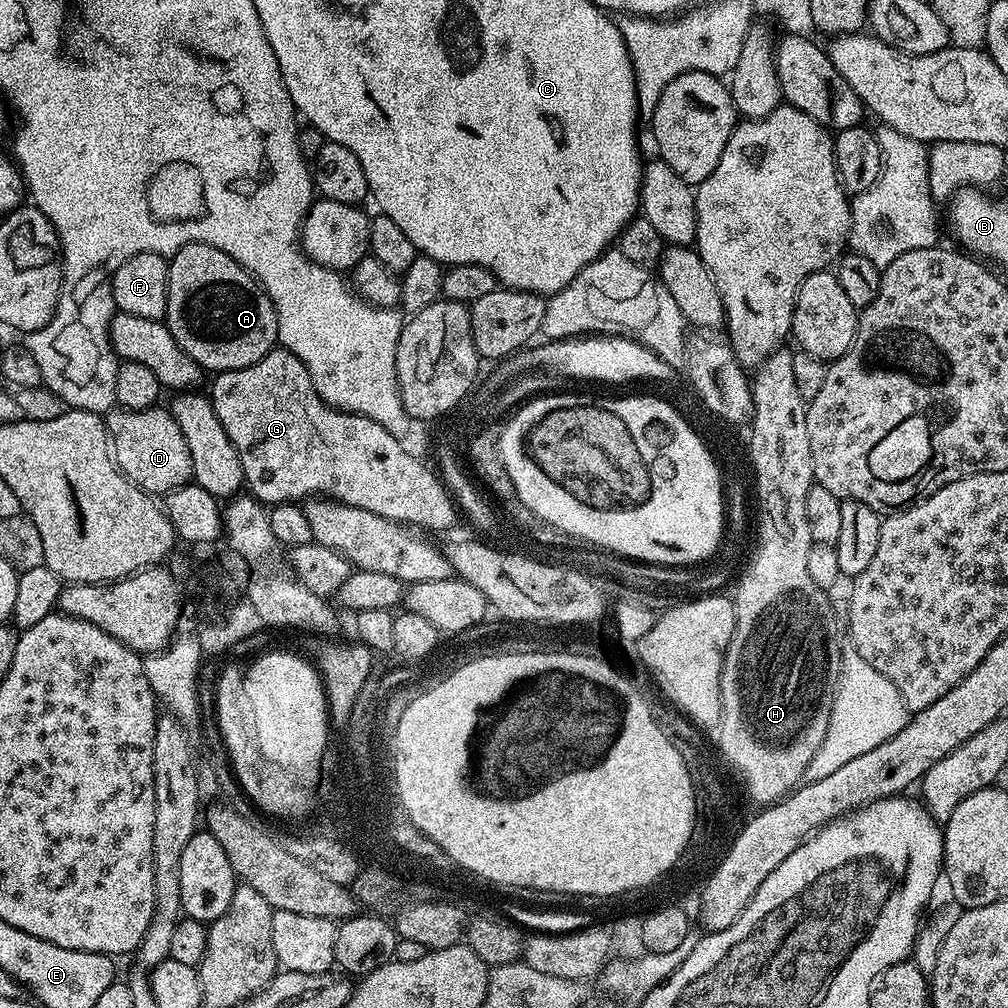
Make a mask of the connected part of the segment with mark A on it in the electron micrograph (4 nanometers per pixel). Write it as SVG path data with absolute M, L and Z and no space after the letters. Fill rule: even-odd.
M187 244L168 260L168 314L166 323L170 334L201 369L209 373L242 370L254 366L267 352L277 347L276 311L263 288L230 254L222 254L209 244Z

